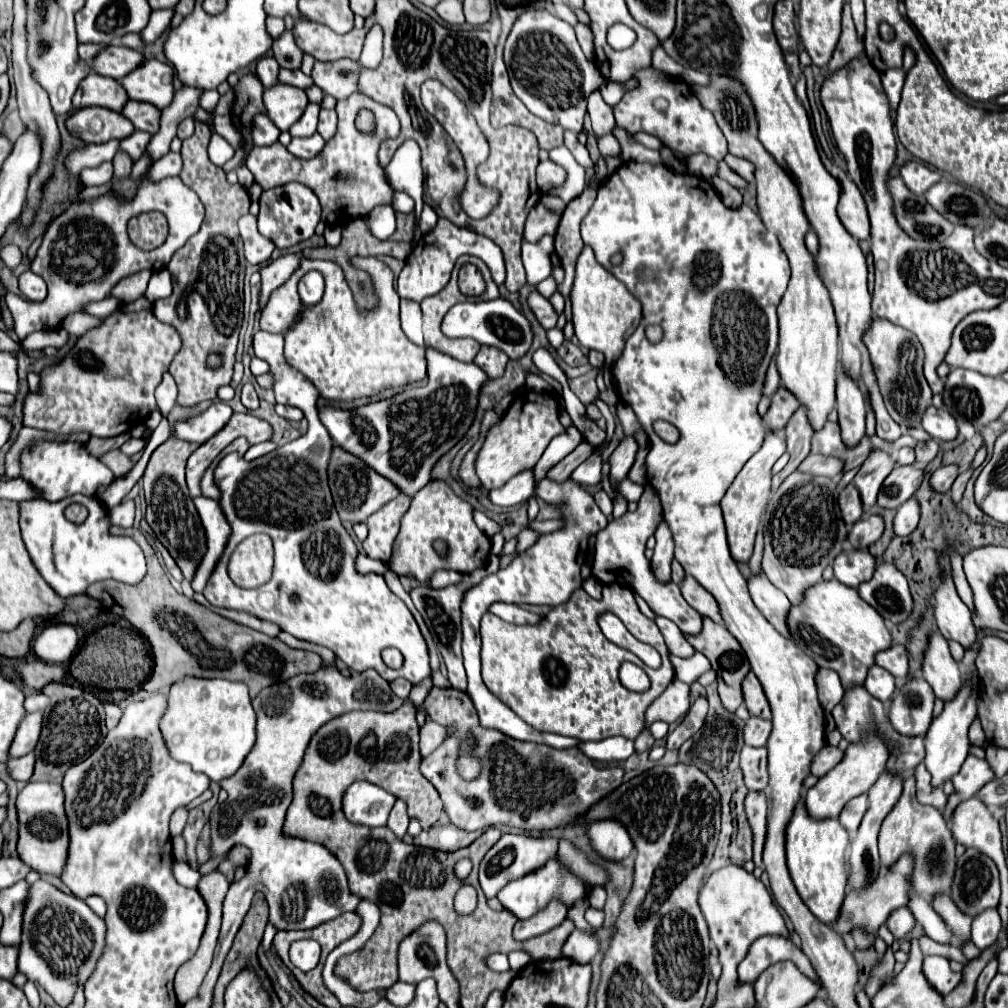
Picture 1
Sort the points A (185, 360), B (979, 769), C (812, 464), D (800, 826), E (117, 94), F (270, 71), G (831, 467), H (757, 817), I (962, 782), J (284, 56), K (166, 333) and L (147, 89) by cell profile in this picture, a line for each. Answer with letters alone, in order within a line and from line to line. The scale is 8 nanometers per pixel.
A
B I
C G
D
E
F
H
J
K
L

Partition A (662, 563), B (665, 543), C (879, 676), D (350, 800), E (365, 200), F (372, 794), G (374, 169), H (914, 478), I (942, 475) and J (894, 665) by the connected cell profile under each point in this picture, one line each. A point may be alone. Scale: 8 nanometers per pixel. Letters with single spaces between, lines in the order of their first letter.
A B
C
D F
E G
H
I
J

